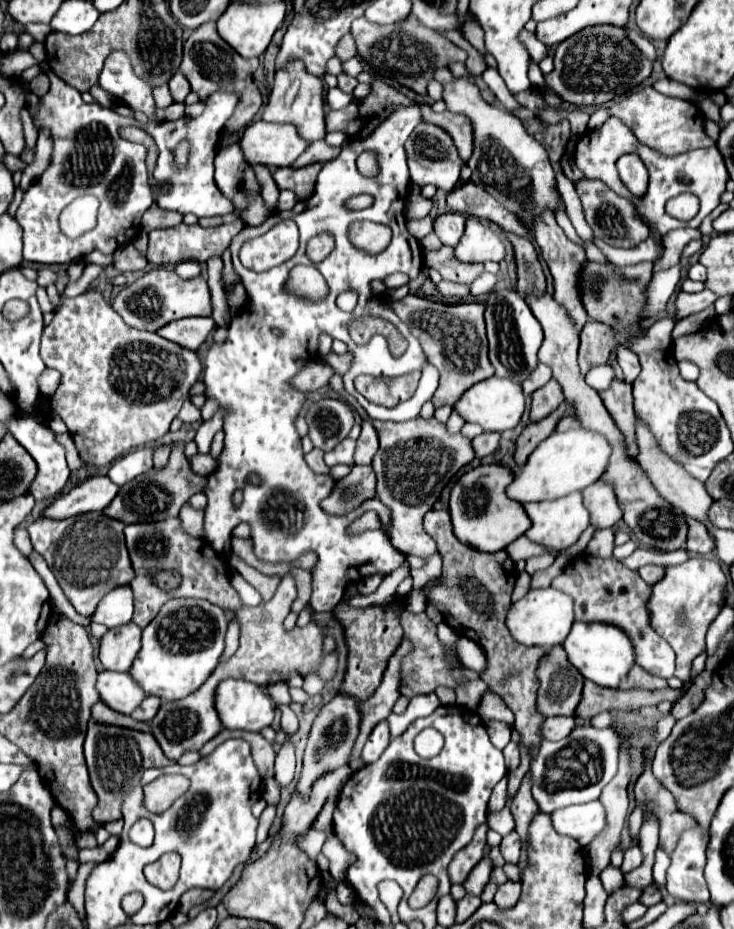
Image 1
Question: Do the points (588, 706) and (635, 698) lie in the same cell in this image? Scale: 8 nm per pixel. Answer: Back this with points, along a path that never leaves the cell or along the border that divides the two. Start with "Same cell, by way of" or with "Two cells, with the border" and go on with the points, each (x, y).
Same cell, by way of (611, 699)

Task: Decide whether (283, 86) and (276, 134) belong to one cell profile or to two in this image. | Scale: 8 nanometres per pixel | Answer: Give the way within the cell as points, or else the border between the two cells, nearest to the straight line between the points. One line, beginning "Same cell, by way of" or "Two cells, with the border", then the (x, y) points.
Two cells, with the border (258, 118), (267, 123), (294, 125), (299, 135), (311, 143)

